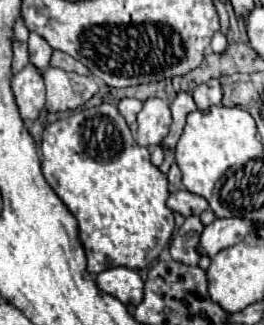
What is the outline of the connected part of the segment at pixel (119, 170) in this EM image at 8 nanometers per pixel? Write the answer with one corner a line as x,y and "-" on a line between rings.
101,103
93,109
77,111
59,119
43,131
43,175
65,207
79,223
79,239
87,253
87,271
97,275
111,267
145,269
155,263
167,247
175,221
173,211
167,207
167,175
159,171
149,159
149,149
139,147
113,103

